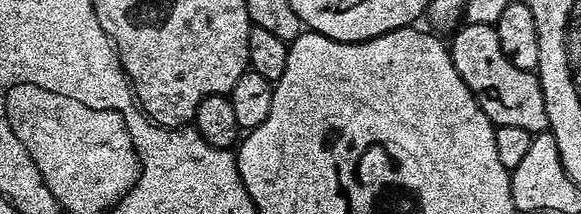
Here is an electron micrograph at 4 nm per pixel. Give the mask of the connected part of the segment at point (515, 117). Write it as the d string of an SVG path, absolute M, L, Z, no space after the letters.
M466 22L452 32L453 43L448 44L449 56L467 89L475 101L487 113L497 127L515 125L518 129L531 132L548 131L547 105L543 101L541 81L532 71L524 71L513 64L499 45L497 28L494 24L473 24Z

